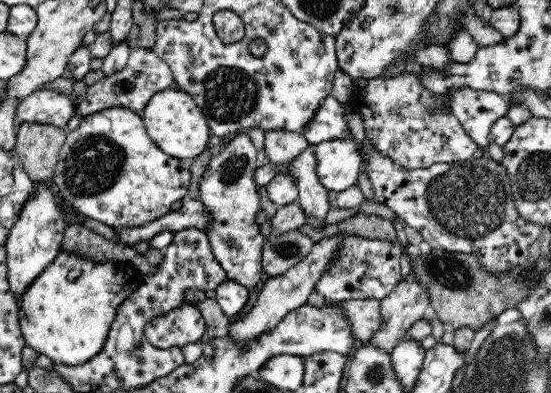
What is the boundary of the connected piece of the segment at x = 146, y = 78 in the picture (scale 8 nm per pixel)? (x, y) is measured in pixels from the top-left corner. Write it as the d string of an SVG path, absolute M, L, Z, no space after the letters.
M137 46L132 49L124 69L113 73L113 75L105 75L97 83L87 87L87 95L85 95L83 102L78 105L77 113L81 117L85 117L85 115L93 115L93 113L107 109L107 107L127 107L127 109L141 114L149 98L157 91L175 86L176 82L170 65L163 62L163 59L160 59L151 48Z

